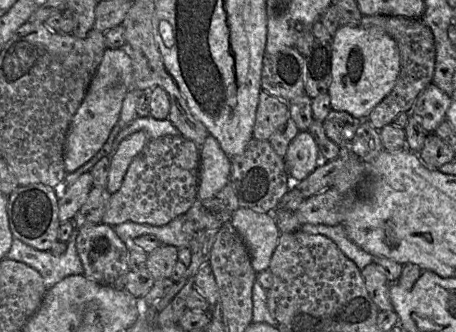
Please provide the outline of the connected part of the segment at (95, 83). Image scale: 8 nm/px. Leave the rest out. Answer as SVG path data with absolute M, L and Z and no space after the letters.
M107 48L67 132L64 152L64 166L67 173L79 169L102 148L111 130L119 122L123 100L131 88L131 58L124 49Z

